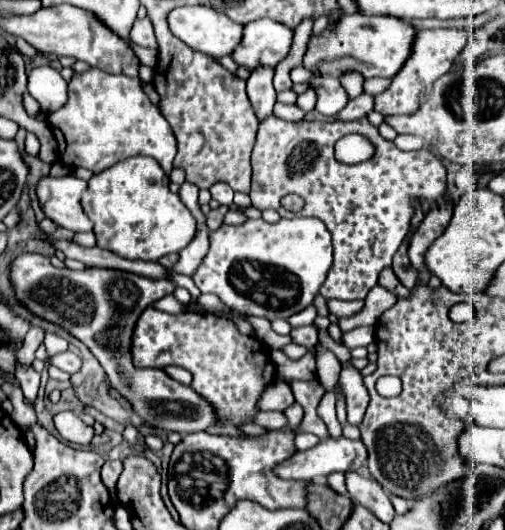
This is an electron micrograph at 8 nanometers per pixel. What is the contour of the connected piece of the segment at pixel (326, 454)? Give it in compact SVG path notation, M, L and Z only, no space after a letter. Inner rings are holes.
M326 438L314 448L304 450L276 466L276 474L288 480L314 480L332 472L360 470L366 462L368 452L362 440L350 438Z

